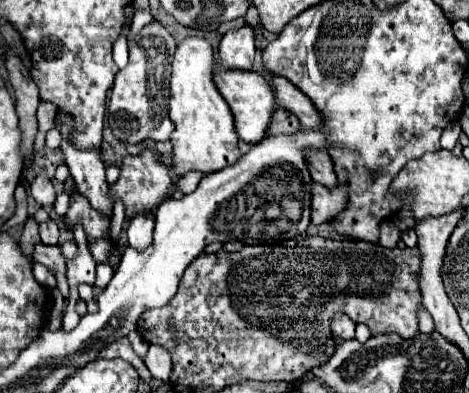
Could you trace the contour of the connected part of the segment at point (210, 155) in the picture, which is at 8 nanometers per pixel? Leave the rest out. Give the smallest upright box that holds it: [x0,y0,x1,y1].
[169,37,241,175]

